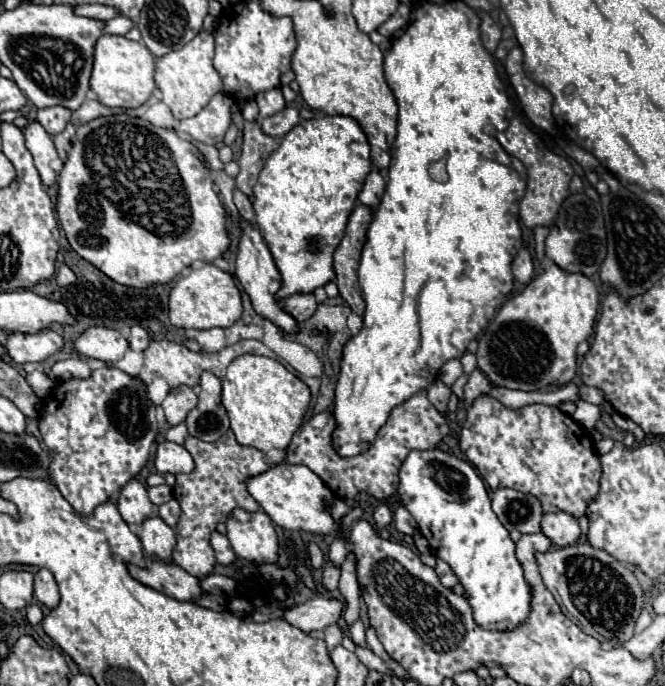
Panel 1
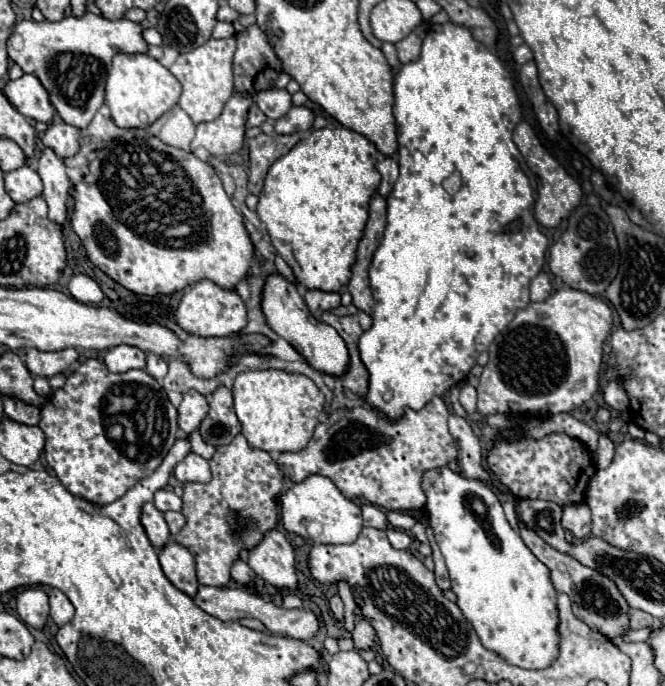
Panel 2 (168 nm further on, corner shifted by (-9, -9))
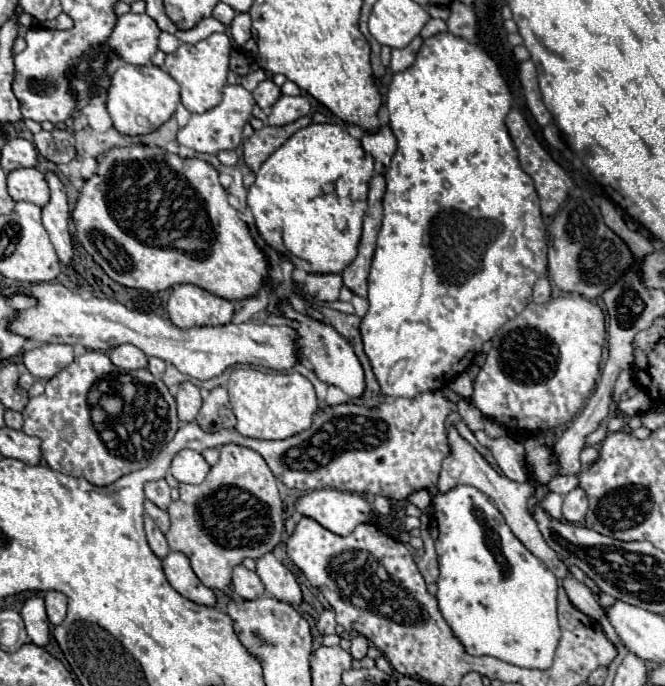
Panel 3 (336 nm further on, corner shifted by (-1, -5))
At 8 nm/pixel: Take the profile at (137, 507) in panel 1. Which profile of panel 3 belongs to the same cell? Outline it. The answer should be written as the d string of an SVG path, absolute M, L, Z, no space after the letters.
M143 516L145 518L145 532L147 532L147 542L151 546L151 550L155 552L157 558L163 558L167 552L169 552L169 546L167 546L167 540L163 536L163 532L157 528L155 520L151 520L151 516Z

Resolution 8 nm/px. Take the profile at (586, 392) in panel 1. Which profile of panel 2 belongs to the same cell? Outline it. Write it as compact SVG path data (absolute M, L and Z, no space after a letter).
M615 380L609 382L609 386L605 388L603 396L605 396L607 406L611 406L613 410L621 410L621 412L629 410L629 396L627 396L627 392Z

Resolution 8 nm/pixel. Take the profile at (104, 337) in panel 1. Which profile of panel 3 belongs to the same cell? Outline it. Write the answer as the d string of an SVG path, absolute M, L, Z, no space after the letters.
M121 344L121 346L113 348L109 352L109 358L117 368L123 368L123 370L147 368L147 356L133 344Z

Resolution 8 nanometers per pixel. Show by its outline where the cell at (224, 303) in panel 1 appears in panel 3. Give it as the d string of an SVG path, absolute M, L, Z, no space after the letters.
M179 284L169 296L167 312L171 322L179 328L219 326L231 322L233 302L195 284Z

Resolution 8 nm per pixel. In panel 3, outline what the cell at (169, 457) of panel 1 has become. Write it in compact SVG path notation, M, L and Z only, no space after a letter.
M181 450L171 462L171 474L185 484L201 484L209 472L209 464L195 450Z

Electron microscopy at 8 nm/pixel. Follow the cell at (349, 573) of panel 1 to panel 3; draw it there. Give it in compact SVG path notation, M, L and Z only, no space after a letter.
M357 636L357 638L353 638L351 640L351 656L355 658L355 660L359 660L359 658L363 658L365 654L367 654L367 648L369 648L369 642L367 642L367 638L365 636Z

